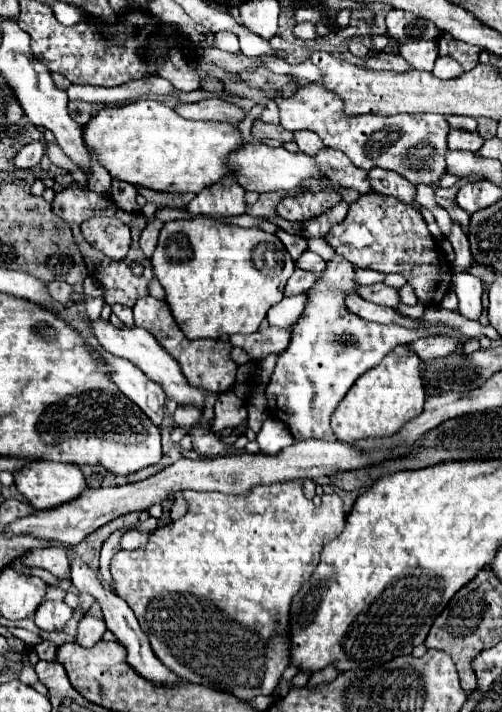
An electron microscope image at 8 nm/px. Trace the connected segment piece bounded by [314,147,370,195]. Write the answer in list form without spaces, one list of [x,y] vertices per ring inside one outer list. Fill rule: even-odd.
[[[324,147],[322,151],[318,151],[314,155],[314,161],[316,161],[320,173],[324,177],[328,177],[330,181],[334,181],[342,187],[354,189],[360,195],[370,193],[370,181],[366,179],[366,171],[354,167],[342,151],[334,151],[330,147]]]

